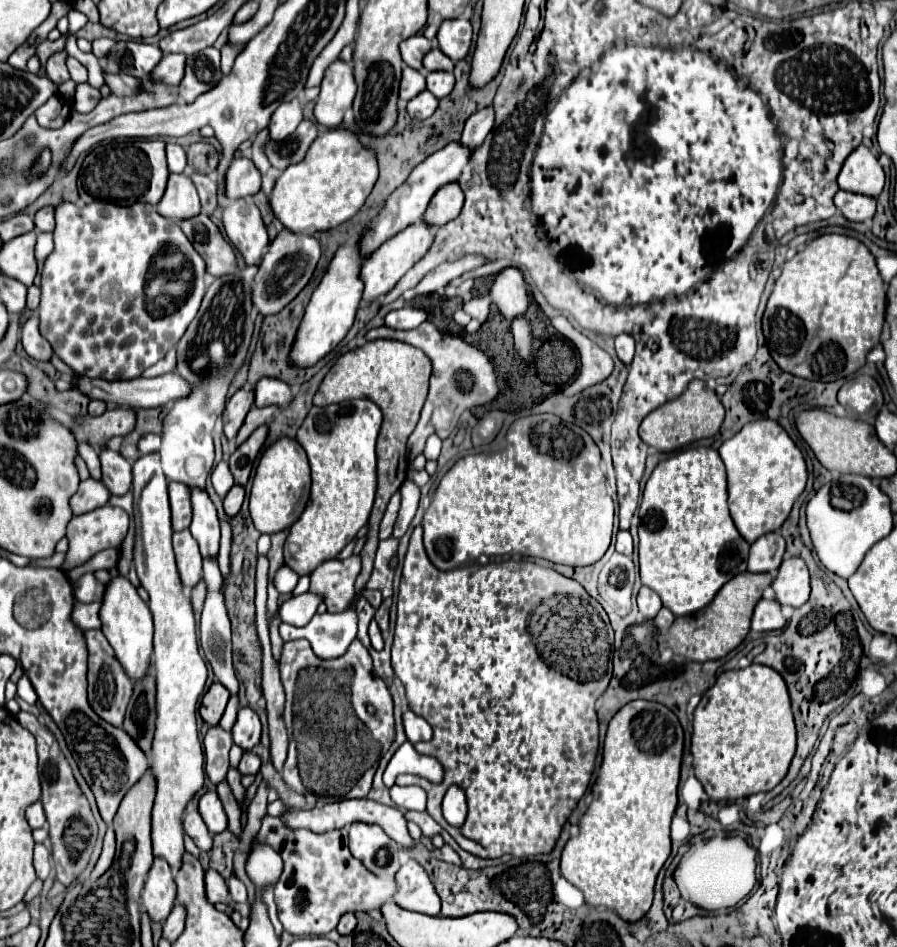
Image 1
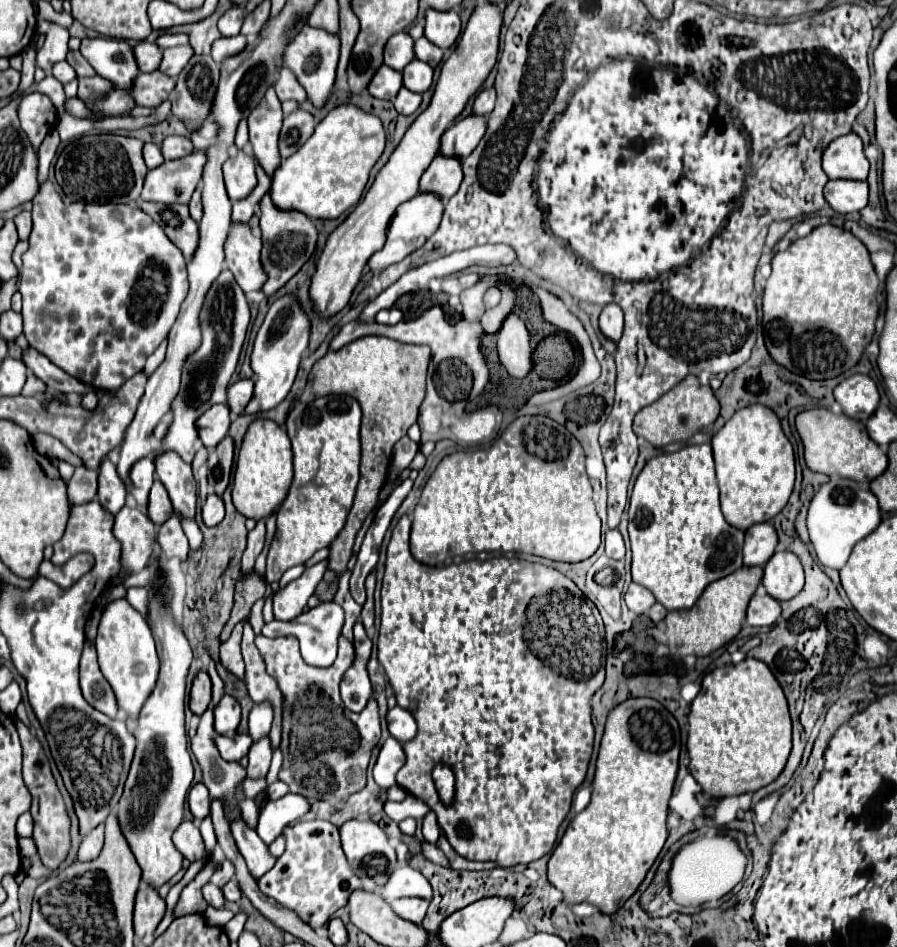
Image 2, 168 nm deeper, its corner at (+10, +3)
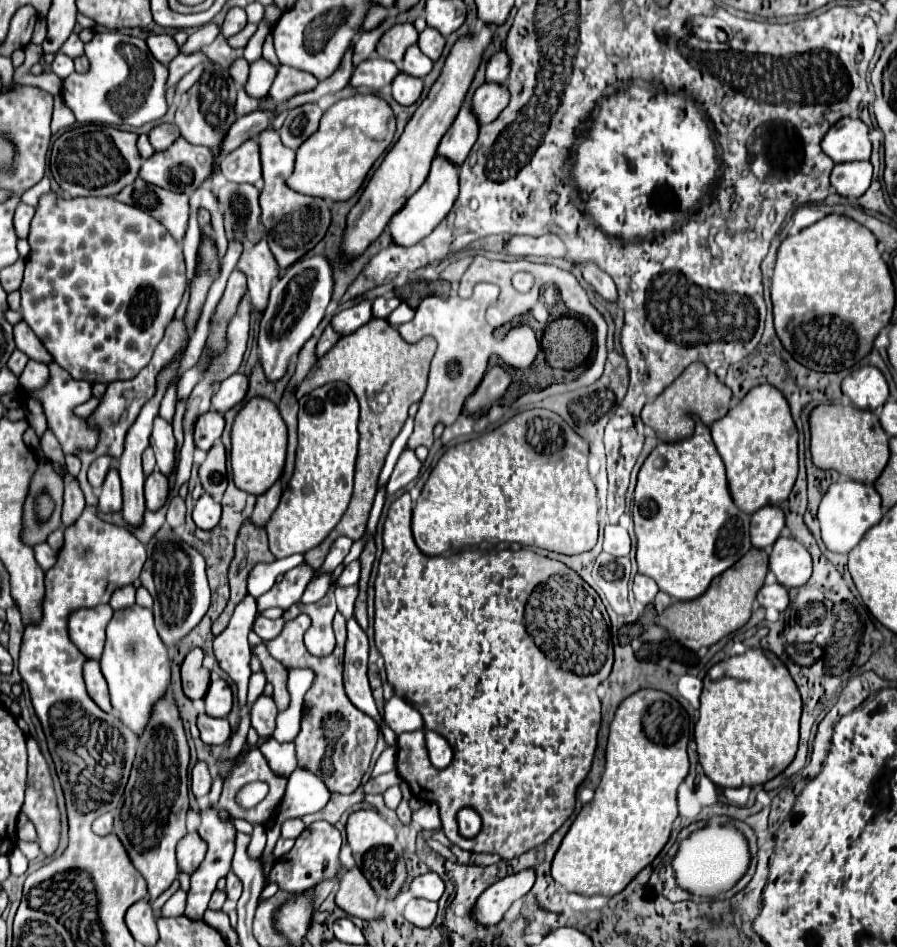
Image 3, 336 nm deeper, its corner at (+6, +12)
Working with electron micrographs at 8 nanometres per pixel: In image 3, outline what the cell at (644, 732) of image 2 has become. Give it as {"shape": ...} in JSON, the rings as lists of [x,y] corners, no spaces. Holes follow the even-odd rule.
{"shape":[[[639,690],[627,696],[609,726],[609,742],[605,754],[605,772],[589,804],[581,808],[573,820],[569,832],[565,834],[553,864],[551,876],[567,892],[577,892],[583,896],[615,896],[627,888],[627,884],[649,866],[655,856],[663,850],[669,840],[671,824],[677,818],[677,788],[689,772],[687,758],[689,742],[689,716],[683,706],[665,692],[659,690]]]}

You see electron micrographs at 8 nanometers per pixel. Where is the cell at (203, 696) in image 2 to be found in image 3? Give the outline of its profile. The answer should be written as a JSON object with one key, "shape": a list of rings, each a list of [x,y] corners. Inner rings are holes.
{"shape":[[[193,648],[181,664],[183,692],[191,700],[205,698],[205,690],[209,690],[209,670],[203,666],[203,650]]]}

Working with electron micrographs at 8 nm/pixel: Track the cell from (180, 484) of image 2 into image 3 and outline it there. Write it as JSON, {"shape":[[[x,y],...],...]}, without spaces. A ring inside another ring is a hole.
{"shape":[[[157,418],[153,422],[153,434],[151,434],[151,448],[157,456],[157,466],[165,476],[171,476],[177,470],[177,458],[175,458],[175,436],[173,428],[167,420]]]}

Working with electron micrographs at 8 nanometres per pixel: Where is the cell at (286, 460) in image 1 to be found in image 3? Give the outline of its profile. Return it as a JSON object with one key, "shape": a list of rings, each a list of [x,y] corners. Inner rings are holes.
{"shape":[[[251,398],[237,414],[231,432],[231,468],[233,482],[239,490],[261,496],[281,478],[287,456],[287,426],[279,408],[265,398]]]}

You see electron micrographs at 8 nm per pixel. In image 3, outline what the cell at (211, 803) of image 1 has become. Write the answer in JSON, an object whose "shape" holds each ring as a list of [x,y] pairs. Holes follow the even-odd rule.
{"shape":[[[197,762],[193,766],[193,772],[191,772],[191,790],[195,794],[195,798],[203,798],[209,794],[211,790],[211,774],[209,774],[209,768],[205,762]]]}

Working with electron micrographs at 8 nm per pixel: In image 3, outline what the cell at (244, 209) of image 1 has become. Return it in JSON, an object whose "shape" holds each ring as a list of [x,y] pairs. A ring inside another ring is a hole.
{"shape":[[[259,240],[257,244],[243,250],[237,262],[237,270],[241,270],[247,276],[247,286],[249,286],[249,296],[251,296],[253,306],[257,310],[265,310],[271,284],[279,276],[277,262],[267,242]]]}

